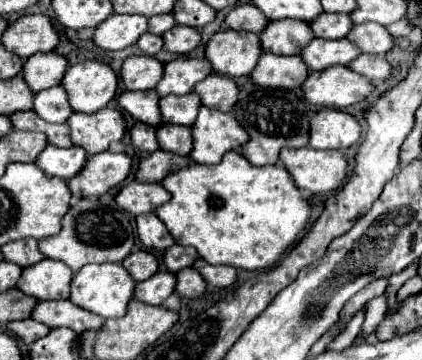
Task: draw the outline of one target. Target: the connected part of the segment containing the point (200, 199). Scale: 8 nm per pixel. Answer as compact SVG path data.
M228 151L218 165L190 163L176 173L170 173L160 181L172 199L156 209L158 219L168 227L178 245L190 245L198 251L198 257L212 265L232 265L236 269L264 269L270 267L304 229L310 207L294 187L292 177L282 165L254 167L238 151Z

